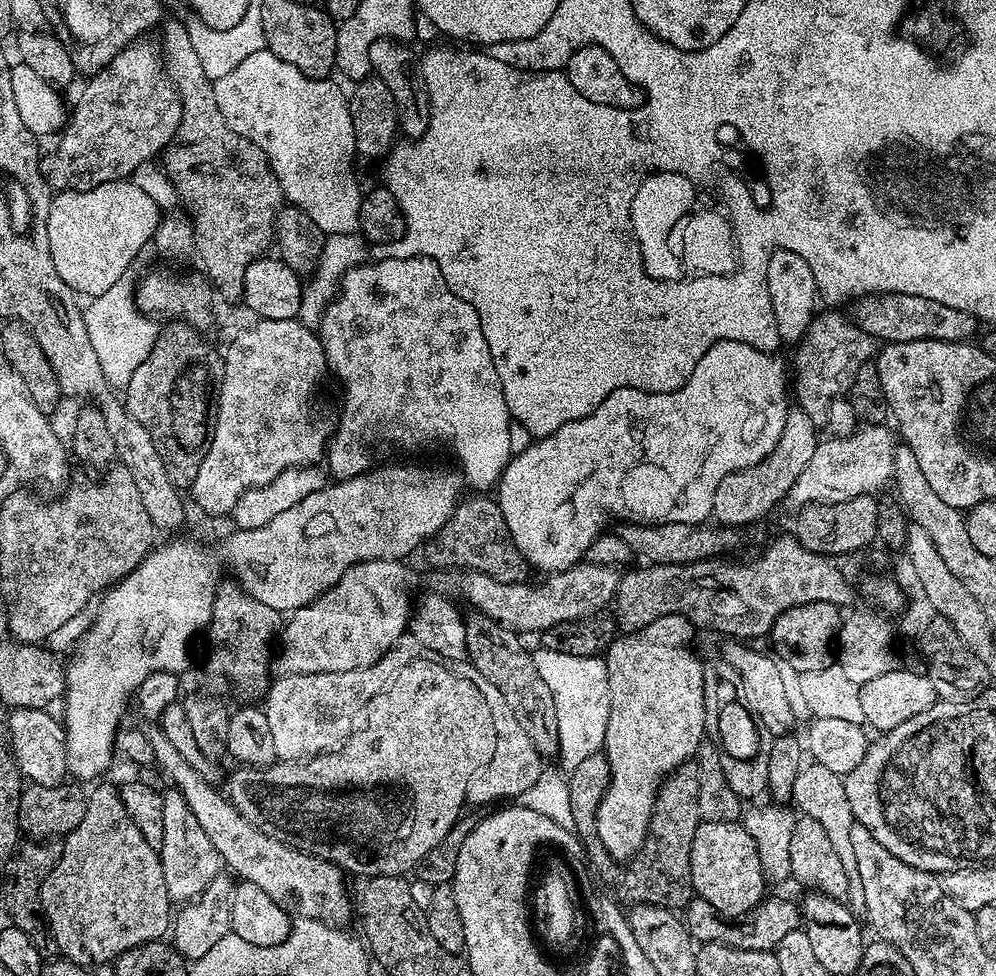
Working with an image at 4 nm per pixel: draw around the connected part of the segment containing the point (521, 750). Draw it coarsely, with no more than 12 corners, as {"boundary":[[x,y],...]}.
{"boundary":[[467,658],[454,674],[478,686],[496,731],[494,754],[466,786],[469,805],[518,798],[542,757],[506,697]]}

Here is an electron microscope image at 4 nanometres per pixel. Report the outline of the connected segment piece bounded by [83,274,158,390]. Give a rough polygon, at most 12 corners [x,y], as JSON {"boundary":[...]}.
{"boundary":[[131,275],[83,309],[98,366],[127,389],[158,324]]}

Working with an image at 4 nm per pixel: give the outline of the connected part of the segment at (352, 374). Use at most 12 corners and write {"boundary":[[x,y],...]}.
{"boundary":[[423,254],[351,268],[318,325],[326,468],[514,455],[482,322]]}

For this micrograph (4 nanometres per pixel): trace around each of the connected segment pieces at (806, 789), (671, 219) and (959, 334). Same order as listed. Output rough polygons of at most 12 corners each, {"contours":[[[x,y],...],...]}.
{"contours":[[[808,762],[794,778],[791,803],[814,818],[846,869],[853,912],[866,906],[844,781]],[[656,172],[631,202],[643,269],[683,279],[670,238],[695,207],[696,186]],[[882,292],[861,296],[854,319],[884,344],[968,342],[966,310]]]}

